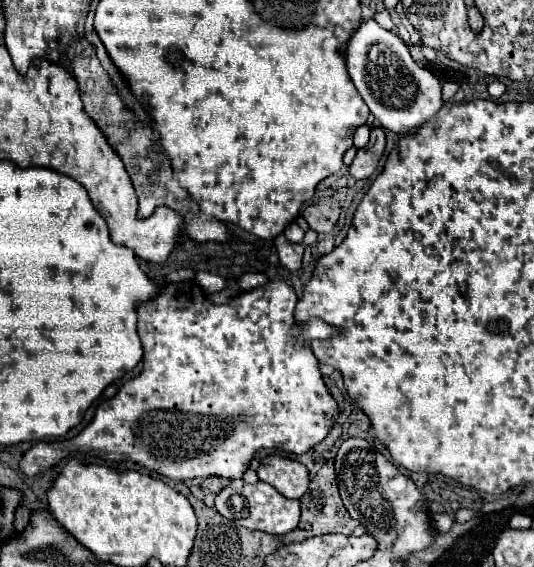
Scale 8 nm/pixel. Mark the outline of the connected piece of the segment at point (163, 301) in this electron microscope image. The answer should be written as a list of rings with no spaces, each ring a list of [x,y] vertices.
[[[268,281],[256,289],[242,291],[226,305],[208,303],[196,283],[186,283],[172,287],[168,283],[158,293],[158,299],[138,309],[138,337],[142,349],[146,349],[142,373],[124,383],[112,399],[104,401],[96,409],[94,419],[76,437],[34,445],[20,461],[26,475],[38,475],[70,453],[88,453],[110,461],[134,461],[174,481],[212,475],[242,479],[258,449],[280,449],[300,455],[328,437],[340,409],[324,385],[310,341],[334,336],[336,328],[316,317],[300,327],[294,319],[296,291],[284,281]]]

